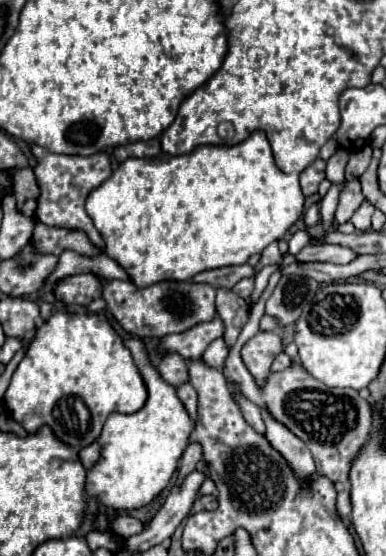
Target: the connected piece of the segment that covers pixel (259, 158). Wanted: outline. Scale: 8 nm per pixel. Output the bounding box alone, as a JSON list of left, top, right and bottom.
[85,132,305,288]

